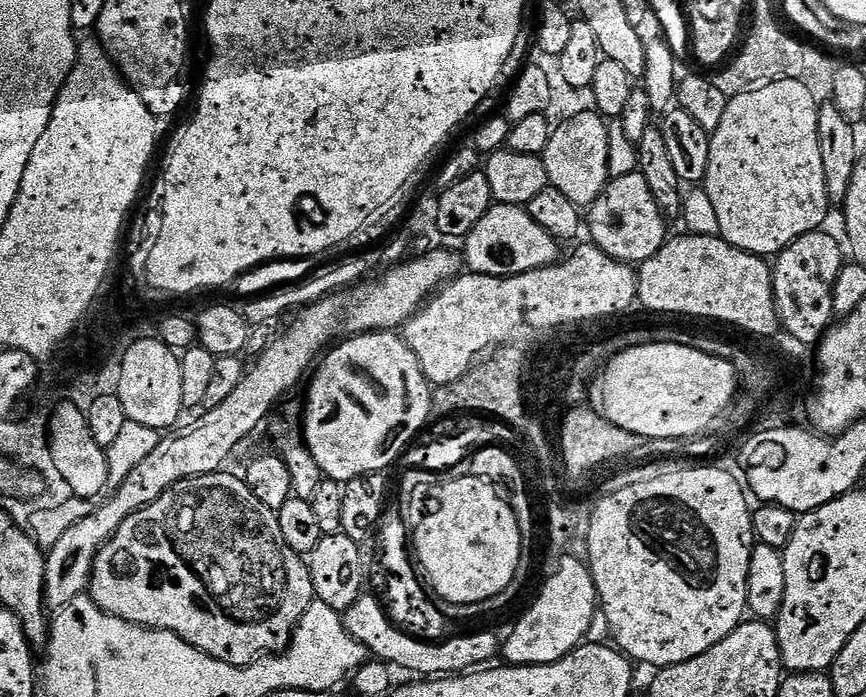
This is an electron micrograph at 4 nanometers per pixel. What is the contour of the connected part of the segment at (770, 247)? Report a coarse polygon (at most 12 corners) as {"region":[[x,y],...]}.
{"region":[[731,97],[702,189],[719,235],[775,258],[823,229],[818,97]]}

